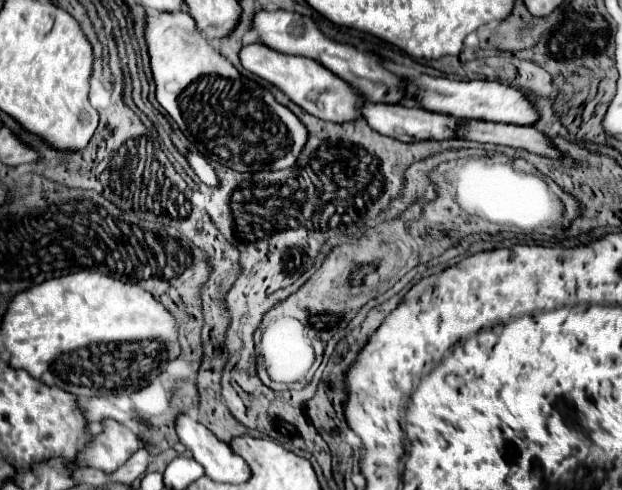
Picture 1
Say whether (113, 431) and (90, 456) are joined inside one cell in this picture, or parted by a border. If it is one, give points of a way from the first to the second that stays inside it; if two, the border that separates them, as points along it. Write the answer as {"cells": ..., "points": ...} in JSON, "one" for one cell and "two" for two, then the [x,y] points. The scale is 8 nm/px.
{"cells":"one","points":[[96,447]]}

